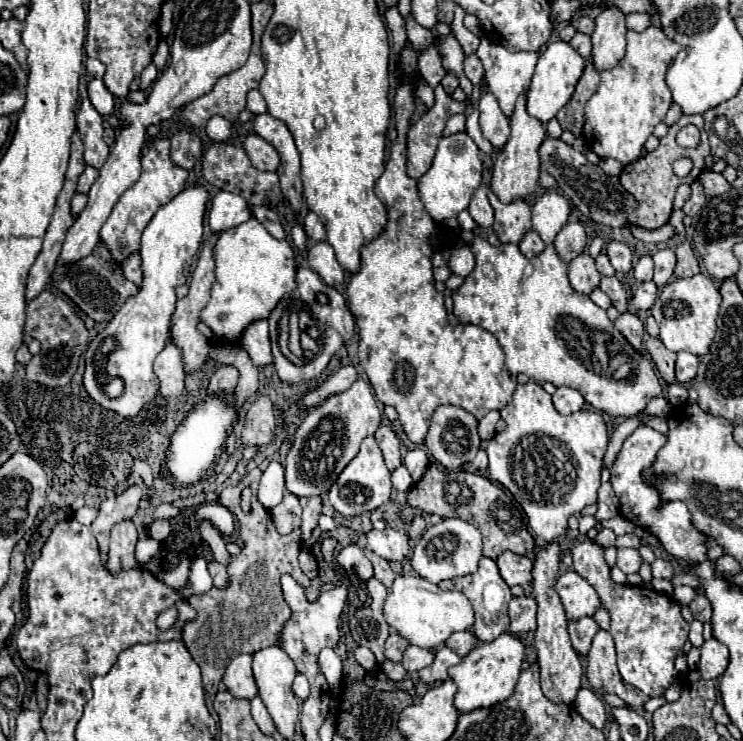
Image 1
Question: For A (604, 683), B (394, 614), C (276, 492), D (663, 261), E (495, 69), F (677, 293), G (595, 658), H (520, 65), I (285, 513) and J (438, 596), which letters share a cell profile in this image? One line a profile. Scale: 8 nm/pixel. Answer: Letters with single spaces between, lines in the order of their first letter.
A G
B J
C
D
E H
F
I

